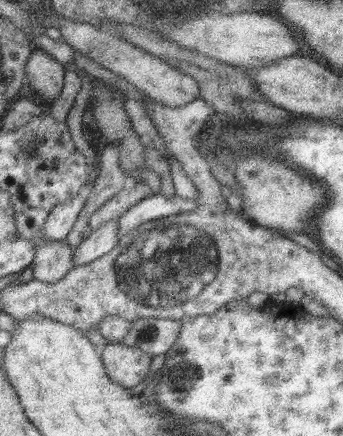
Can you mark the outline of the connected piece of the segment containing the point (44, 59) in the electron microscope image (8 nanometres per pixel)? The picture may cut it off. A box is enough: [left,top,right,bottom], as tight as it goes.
[24,47,67,103]

